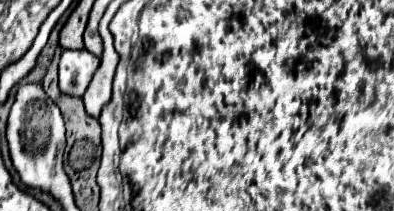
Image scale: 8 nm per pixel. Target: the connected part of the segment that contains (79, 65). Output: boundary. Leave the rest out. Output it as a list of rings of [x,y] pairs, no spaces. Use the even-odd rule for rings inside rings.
[[[62,51],[58,73],[60,73],[60,91],[66,95],[82,97],[92,75],[96,73],[100,59],[90,51]]]

